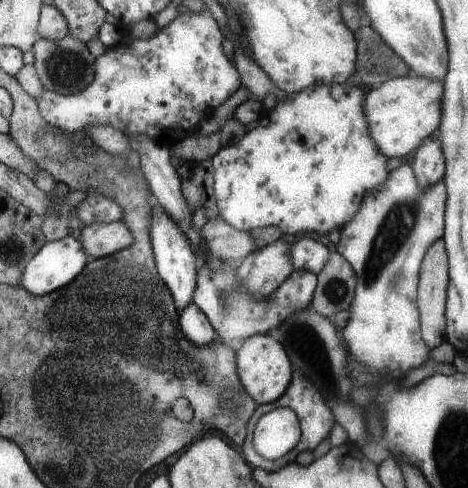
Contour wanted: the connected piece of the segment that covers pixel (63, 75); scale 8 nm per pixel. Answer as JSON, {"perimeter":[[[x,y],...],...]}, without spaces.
{"perimeter":[[[70,34],[62,40],[38,38],[31,49],[36,56],[36,72],[45,90],[68,96],[81,93],[96,80],[97,58],[90,53],[85,42],[80,42]]]}

